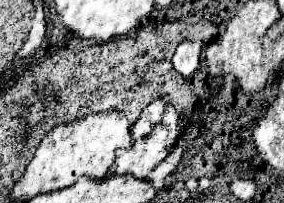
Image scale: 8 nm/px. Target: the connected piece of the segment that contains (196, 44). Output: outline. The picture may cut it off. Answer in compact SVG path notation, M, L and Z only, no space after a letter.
M185 40L177 46L175 54L173 54L173 66L179 74L183 74L185 78L191 76L197 68L199 68L199 60L201 60L201 50L203 50L203 42L201 40Z

